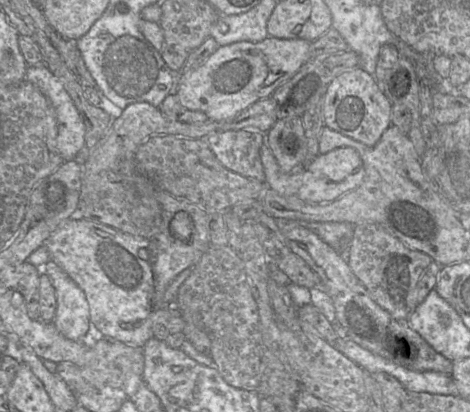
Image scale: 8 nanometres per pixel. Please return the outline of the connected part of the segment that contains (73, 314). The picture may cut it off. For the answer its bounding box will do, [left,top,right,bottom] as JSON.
[41,259,90,341]

